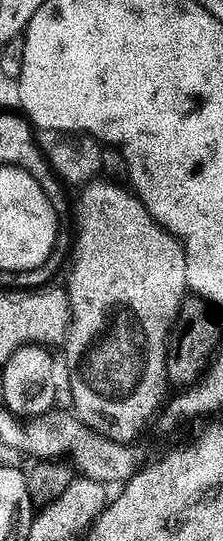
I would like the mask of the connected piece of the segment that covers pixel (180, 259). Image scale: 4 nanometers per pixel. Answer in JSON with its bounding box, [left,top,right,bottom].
[65,179,189,441]

